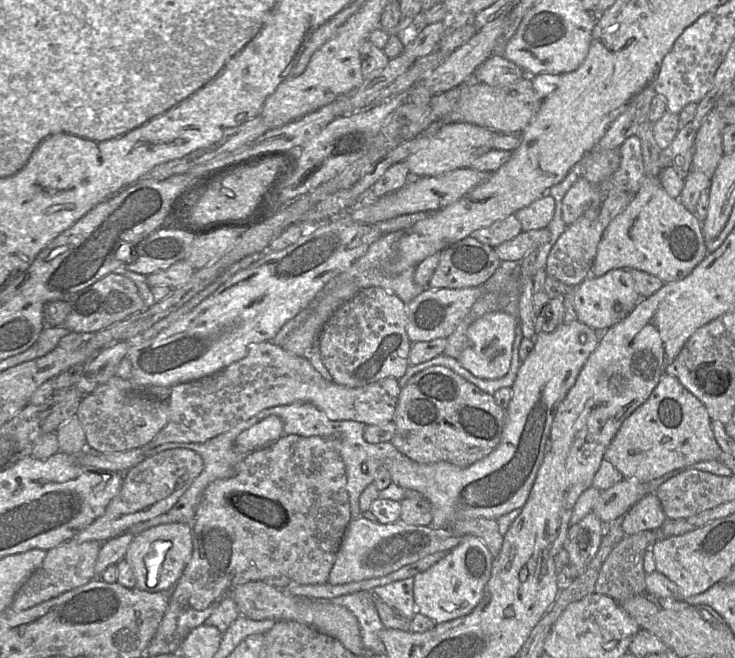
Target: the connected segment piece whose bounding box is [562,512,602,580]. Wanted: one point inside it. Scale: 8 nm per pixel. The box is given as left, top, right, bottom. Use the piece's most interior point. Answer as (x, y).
(583, 539)

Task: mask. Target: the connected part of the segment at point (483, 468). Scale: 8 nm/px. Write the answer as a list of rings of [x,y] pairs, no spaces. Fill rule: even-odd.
[[[578,320],[561,322],[552,332],[536,334],[533,338],[533,349],[521,362],[510,387],[511,398],[506,408],[506,422],[498,446],[486,457],[468,467],[458,467],[445,461],[419,463],[401,453],[402,456],[386,460],[382,465],[389,471],[391,483],[399,485],[407,492],[417,492],[424,497],[432,511],[430,526],[435,529],[446,527],[457,519],[497,520],[514,510],[520,510],[528,499],[543,462],[555,409],[574,385],[587,358],[598,345],[599,337],[599,332]]]

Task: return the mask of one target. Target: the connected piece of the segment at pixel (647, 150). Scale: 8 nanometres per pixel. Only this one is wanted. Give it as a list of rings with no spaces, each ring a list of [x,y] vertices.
[[[649,121],[642,123],[635,136],[640,139],[645,175],[629,204],[604,229],[597,245],[590,276],[602,276],[611,269],[634,268],[657,276],[663,283],[678,281],[686,277],[708,254],[700,220],[694,212],[683,206],[679,198],[670,197],[660,184],[659,174],[666,163],[666,154],[659,150],[655,142],[652,124]]]

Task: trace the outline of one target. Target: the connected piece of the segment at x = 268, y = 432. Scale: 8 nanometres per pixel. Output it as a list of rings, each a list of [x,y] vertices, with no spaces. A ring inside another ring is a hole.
[[[268,416],[243,430],[235,439],[235,447],[239,452],[263,448],[281,437],[283,428],[283,422],[278,416]]]

